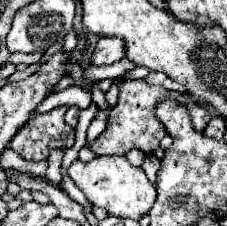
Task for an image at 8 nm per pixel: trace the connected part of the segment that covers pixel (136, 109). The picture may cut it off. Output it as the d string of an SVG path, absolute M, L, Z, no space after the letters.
M119 78L119 82L121 82L121 88L119 88L117 105L110 111L106 129L93 144L89 144L89 148L99 156L101 154L125 154L131 148L137 148L145 154L153 154L153 150L159 146L161 138L165 136L165 130L155 118L153 108L159 98L167 96L167 88L151 86L145 80Z

